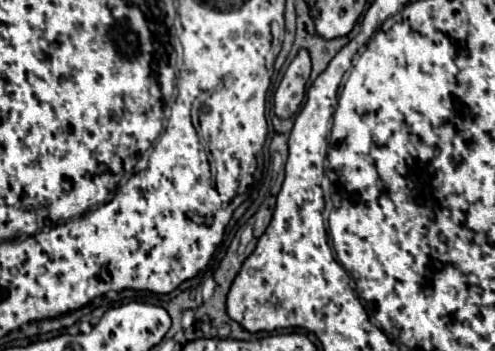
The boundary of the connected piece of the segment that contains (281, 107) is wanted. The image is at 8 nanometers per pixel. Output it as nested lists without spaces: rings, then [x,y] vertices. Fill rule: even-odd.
[[[301,55],[291,61],[291,65],[287,67],[279,83],[279,89],[275,91],[275,115],[277,117],[287,119],[297,111],[305,95],[305,83],[309,79],[309,73],[311,73],[309,57]]]

